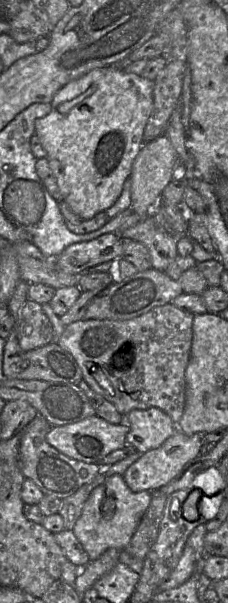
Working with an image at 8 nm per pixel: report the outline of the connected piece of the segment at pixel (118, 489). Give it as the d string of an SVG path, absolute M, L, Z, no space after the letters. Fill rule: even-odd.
M119 474L107 476L104 483L91 492L72 529L90 560L97 559L109 548L121 551L126 547L150 505L151 496L151 491L131 491Z

